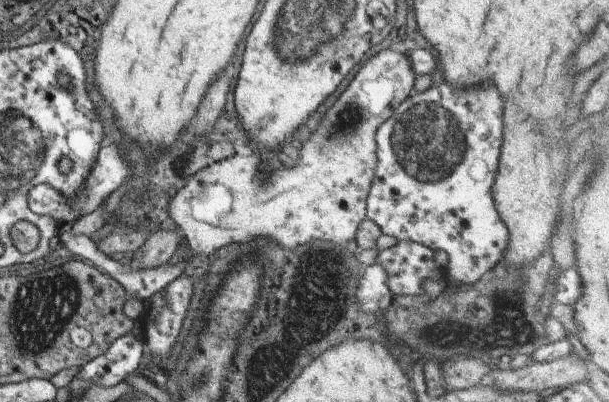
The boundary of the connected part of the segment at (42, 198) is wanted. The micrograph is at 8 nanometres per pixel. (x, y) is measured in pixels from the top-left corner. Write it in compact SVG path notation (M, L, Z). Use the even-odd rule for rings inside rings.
M112 144L99 149L95 164L91 172L85 177L83 192L74 197L66 197L62 192L54 188L53 185L40 184L29 191L29 196L27 197L29 208L38 215L50 216L57 225L57 235L59 237L66 232L70 232L72 225L80 217L84 217L84 215L88 215L88 213L92 213L92 211L98 209L100 205L107 201L106 199L108 199L110 193L116 191L126 181L128 175L136 172L134 171L134 167L130 167L124 163L124 159L122 159L122 154L124 153L120 151L120 147L122 145Z

